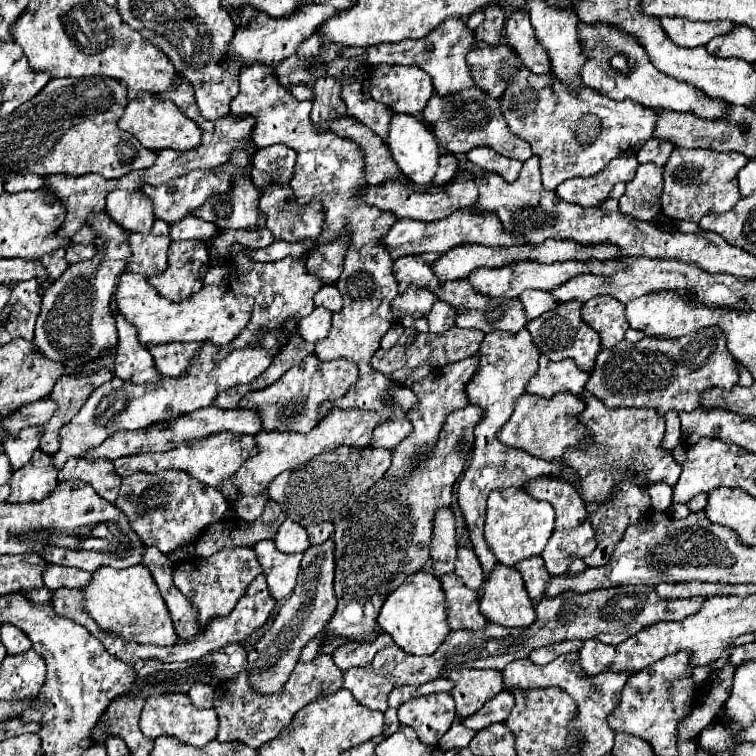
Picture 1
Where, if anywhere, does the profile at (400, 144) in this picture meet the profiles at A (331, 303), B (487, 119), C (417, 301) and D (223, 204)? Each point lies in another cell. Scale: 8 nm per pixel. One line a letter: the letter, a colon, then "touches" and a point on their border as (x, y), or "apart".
A: apart
B: touches (437, 141)
C: apart
D: apart

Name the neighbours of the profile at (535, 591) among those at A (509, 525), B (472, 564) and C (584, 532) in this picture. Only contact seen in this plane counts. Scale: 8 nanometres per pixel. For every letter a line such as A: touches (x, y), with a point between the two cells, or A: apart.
A: touches (525, 558)
B: apart
C: touches (545, 566)

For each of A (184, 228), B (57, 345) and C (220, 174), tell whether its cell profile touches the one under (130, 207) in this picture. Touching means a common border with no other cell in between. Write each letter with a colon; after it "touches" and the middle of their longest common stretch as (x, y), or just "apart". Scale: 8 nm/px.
A: apart
B: touches (116, 221)
C: touches (151, 202)

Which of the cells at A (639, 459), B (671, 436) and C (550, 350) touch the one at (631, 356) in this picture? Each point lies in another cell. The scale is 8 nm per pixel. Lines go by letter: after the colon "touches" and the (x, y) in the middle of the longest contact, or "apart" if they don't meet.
A: touches (622, 407)
B: touches (672, 410)
C: touches (595, 360)

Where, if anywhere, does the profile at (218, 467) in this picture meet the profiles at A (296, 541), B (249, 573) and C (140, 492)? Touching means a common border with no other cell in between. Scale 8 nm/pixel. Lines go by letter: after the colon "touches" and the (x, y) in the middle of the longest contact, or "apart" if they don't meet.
A: apart
B: apart
C: touches (187, 473)

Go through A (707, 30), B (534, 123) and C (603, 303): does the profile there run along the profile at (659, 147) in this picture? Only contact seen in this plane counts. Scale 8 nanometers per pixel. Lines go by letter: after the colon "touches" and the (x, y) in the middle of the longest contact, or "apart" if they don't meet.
A: apart
B: touches (643, 144)
C: apart

